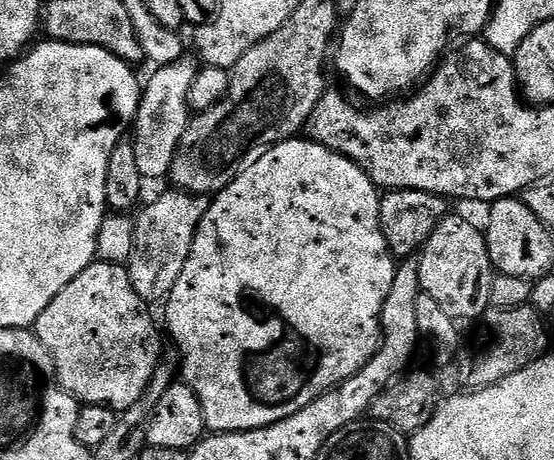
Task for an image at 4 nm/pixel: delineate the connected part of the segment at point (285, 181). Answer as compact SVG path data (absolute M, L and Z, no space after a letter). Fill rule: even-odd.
M285 137L280 141L274 142L250 167L242 166L237 176L233 180L230 178L228 182L222 186L221 190L212 196L213 204L205 211L205 216L198 218L195 223L193 232L193 244L189 250L187 261L183 265L183 273L179 273L179 281L175 281L175 285L169 291L167 296L167 304L169 308L165 311L165 319L169 322L169 331L173 334L173 339L177 342L176 350L180 356L180 374L183 376L184 382L193 388L201 399L201 408L203 409L203 417L205 418L205 426L210 432L220 433L222 431L253 431L256 427L269 427L272 423L278 423L281 419L286 419L288 415L293 414L298 407L306 407L318 395L324 395L334 385L340 384L342 379L349 378L354 371L358 371L366 361L371 358L381 345L383 332L381 330L381 310L387 301L387 297L391 291L391 285L397 276L399 266L398 260L393 260L393 255L389 252L389 239L384 235L383 216L381 214L381 197L382 192L379 190L378 184L374 182L372 176L360 163L349 156L341 154L340 151L334 150L330 146L326 146L322 142L318 142L313 137Z

